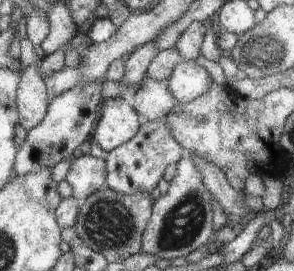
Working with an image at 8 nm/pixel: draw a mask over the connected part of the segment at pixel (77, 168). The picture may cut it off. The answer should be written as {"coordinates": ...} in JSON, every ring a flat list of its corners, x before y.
{"coordinates":[[92,154,78,155,73,162,66,180,71,183,73,197,84,200,97,192,107,178,105,158,96,158]]}

